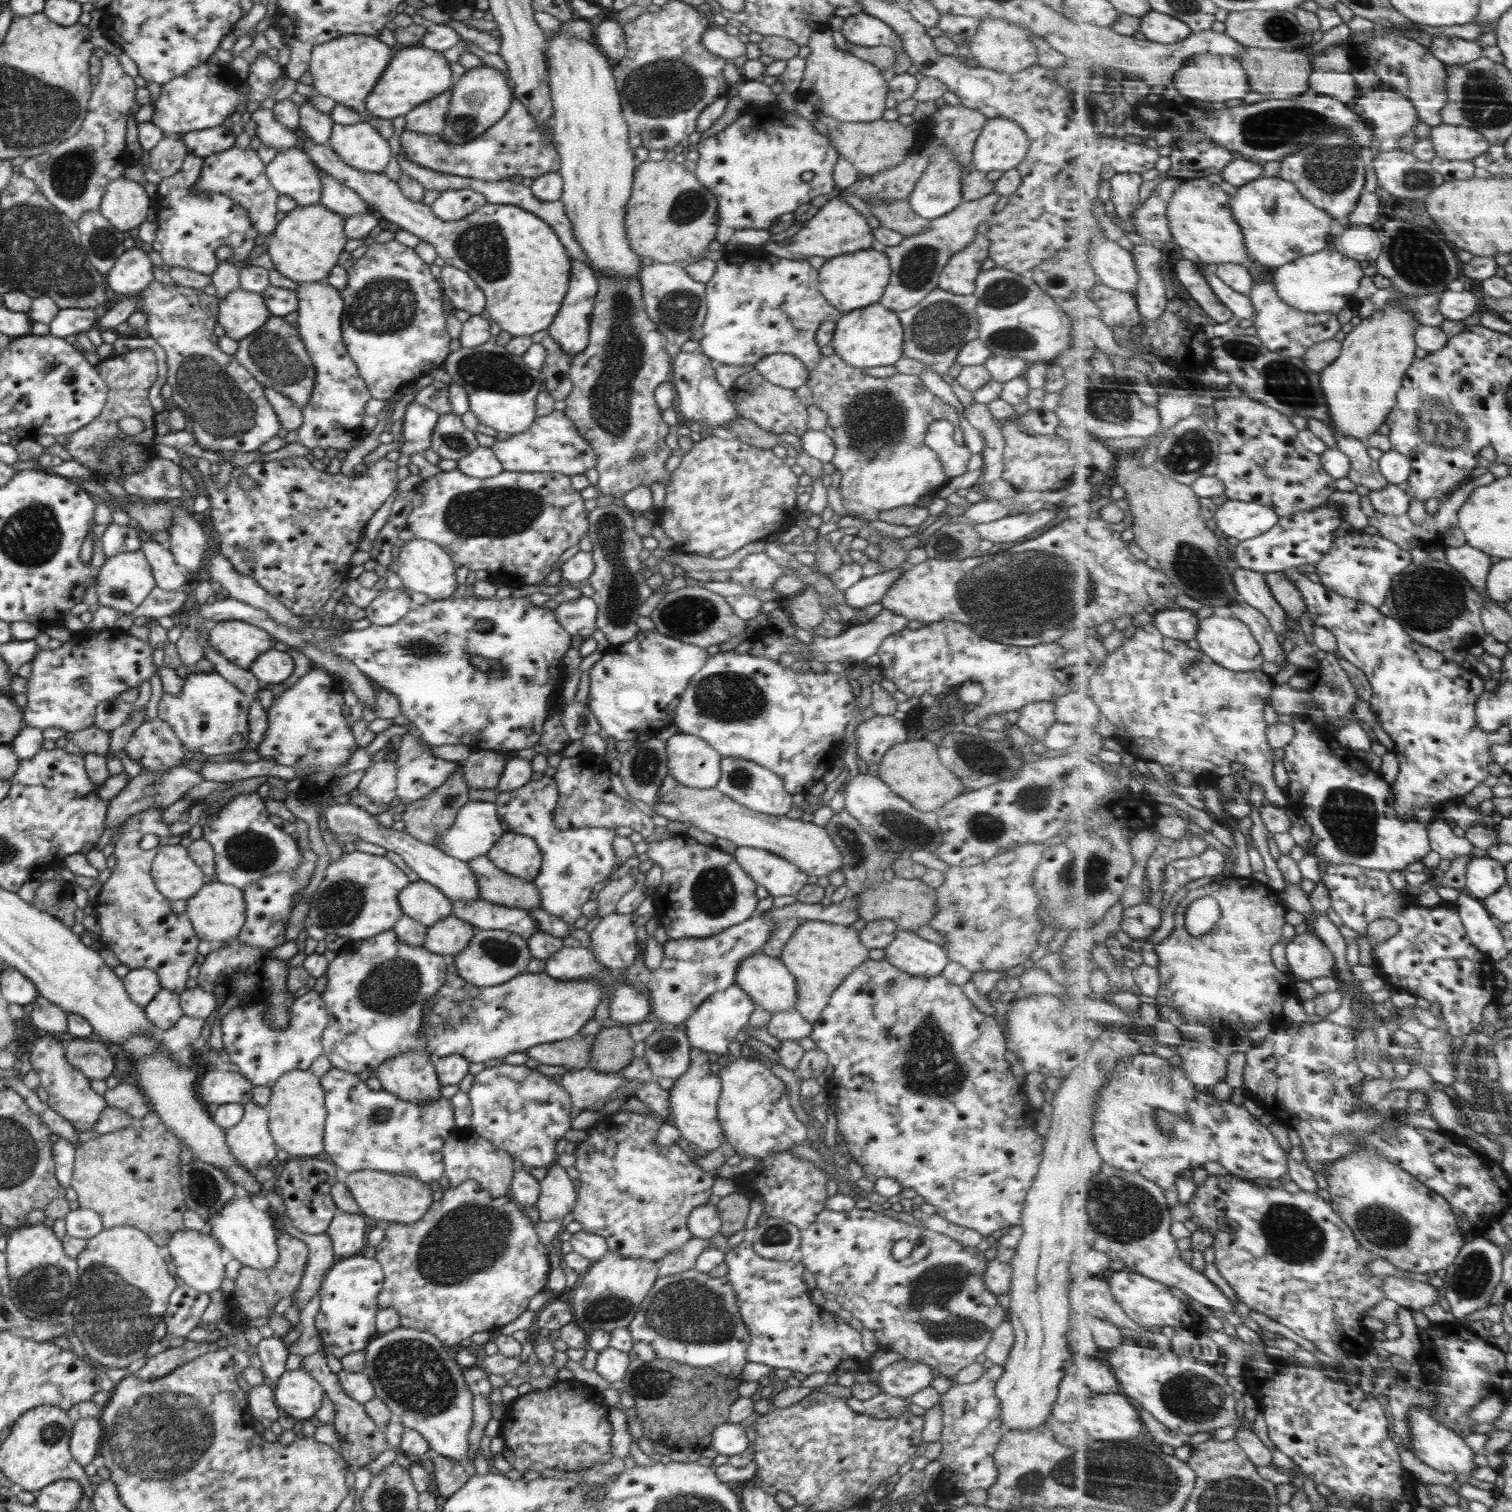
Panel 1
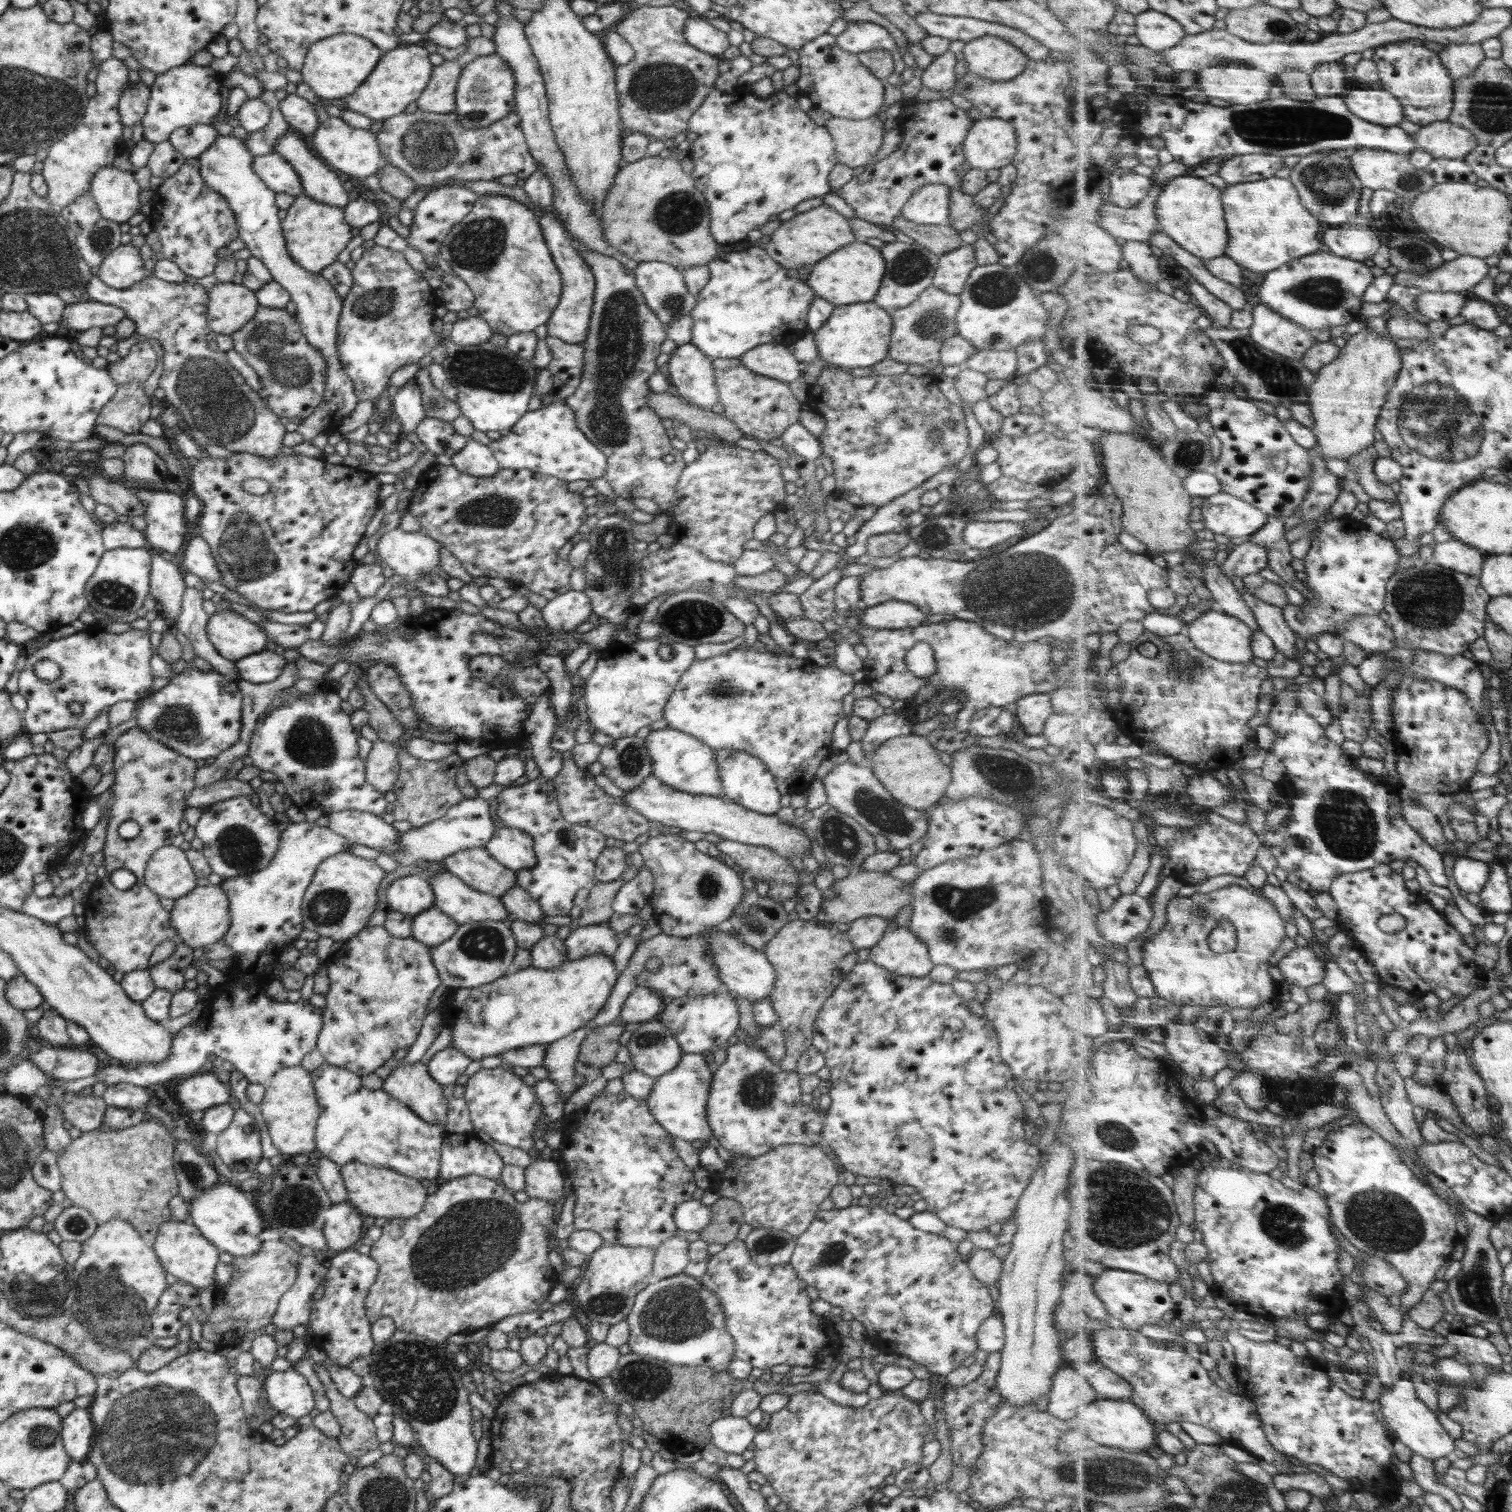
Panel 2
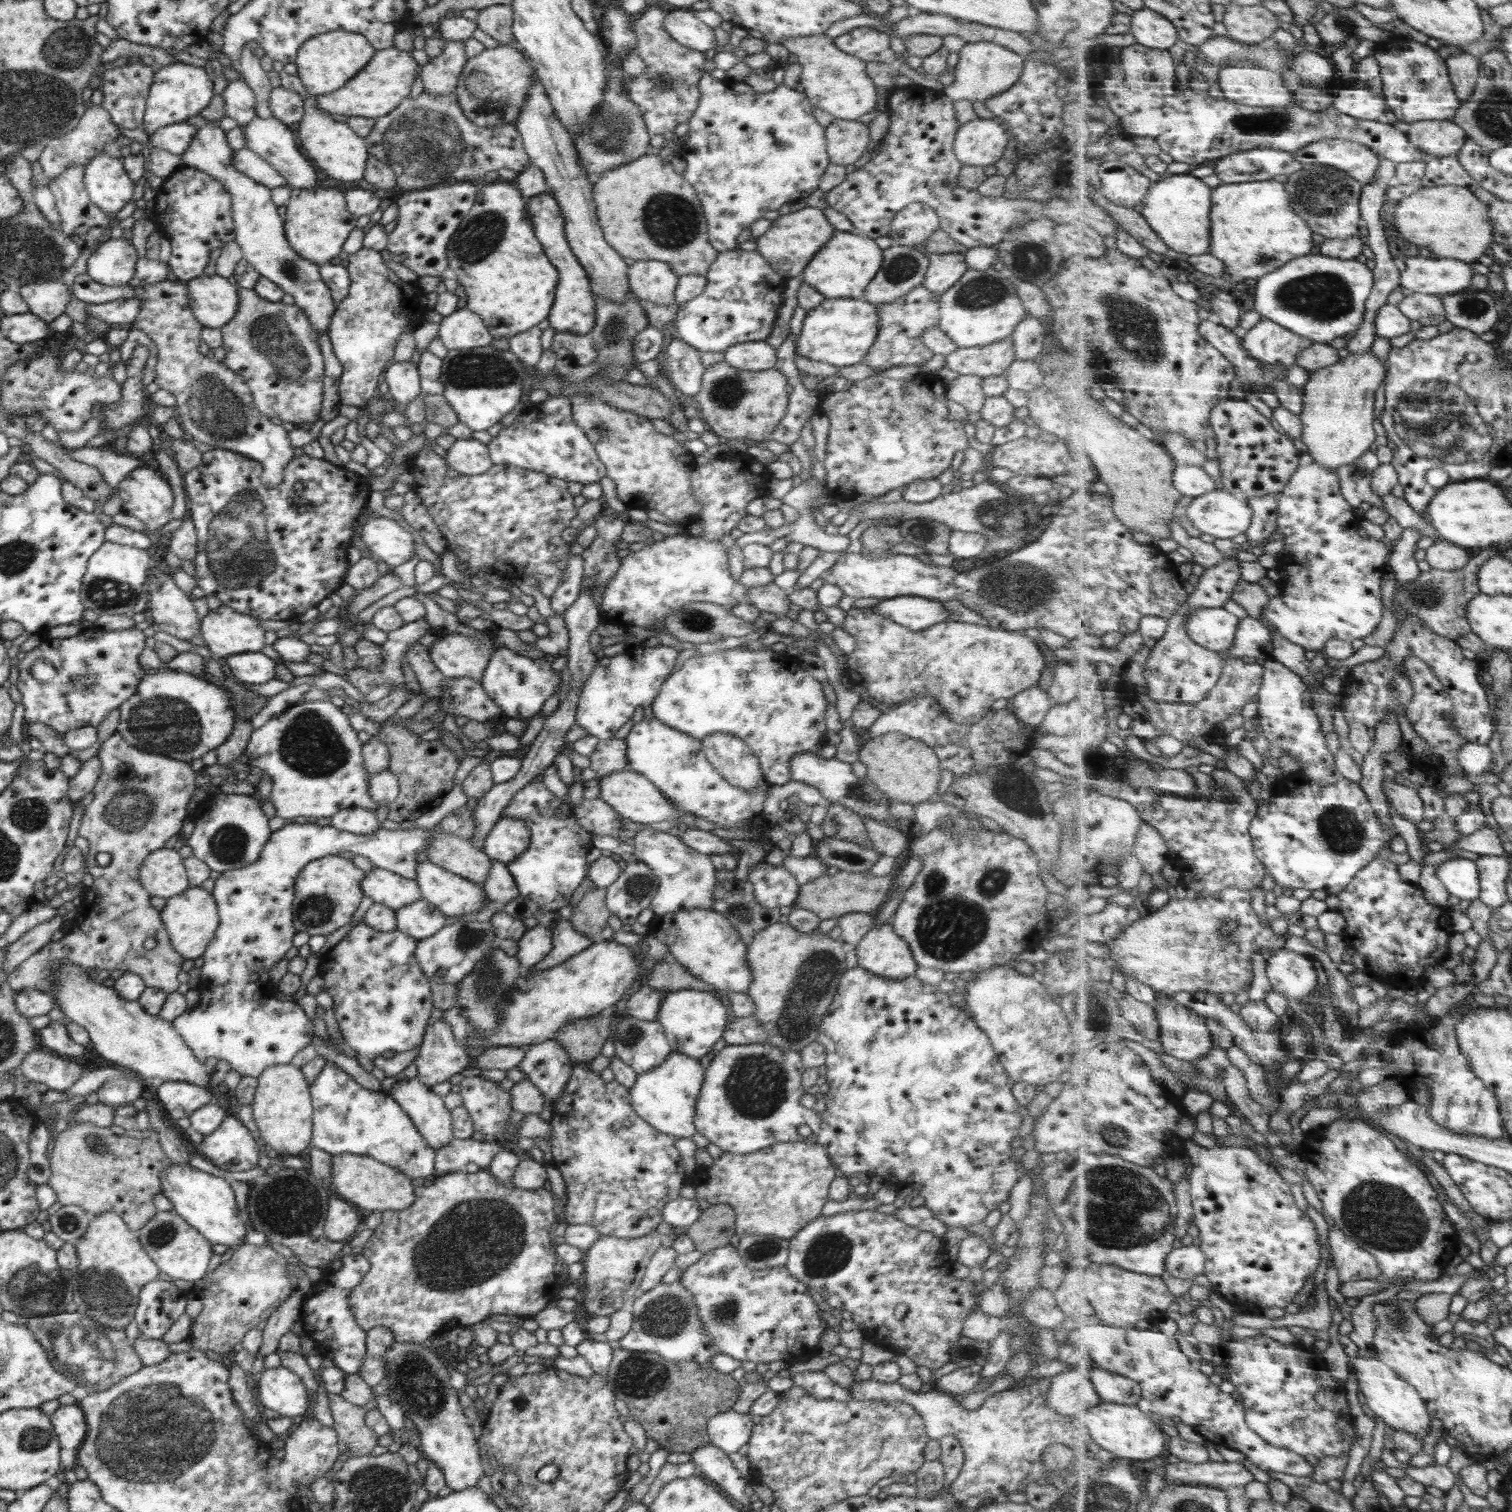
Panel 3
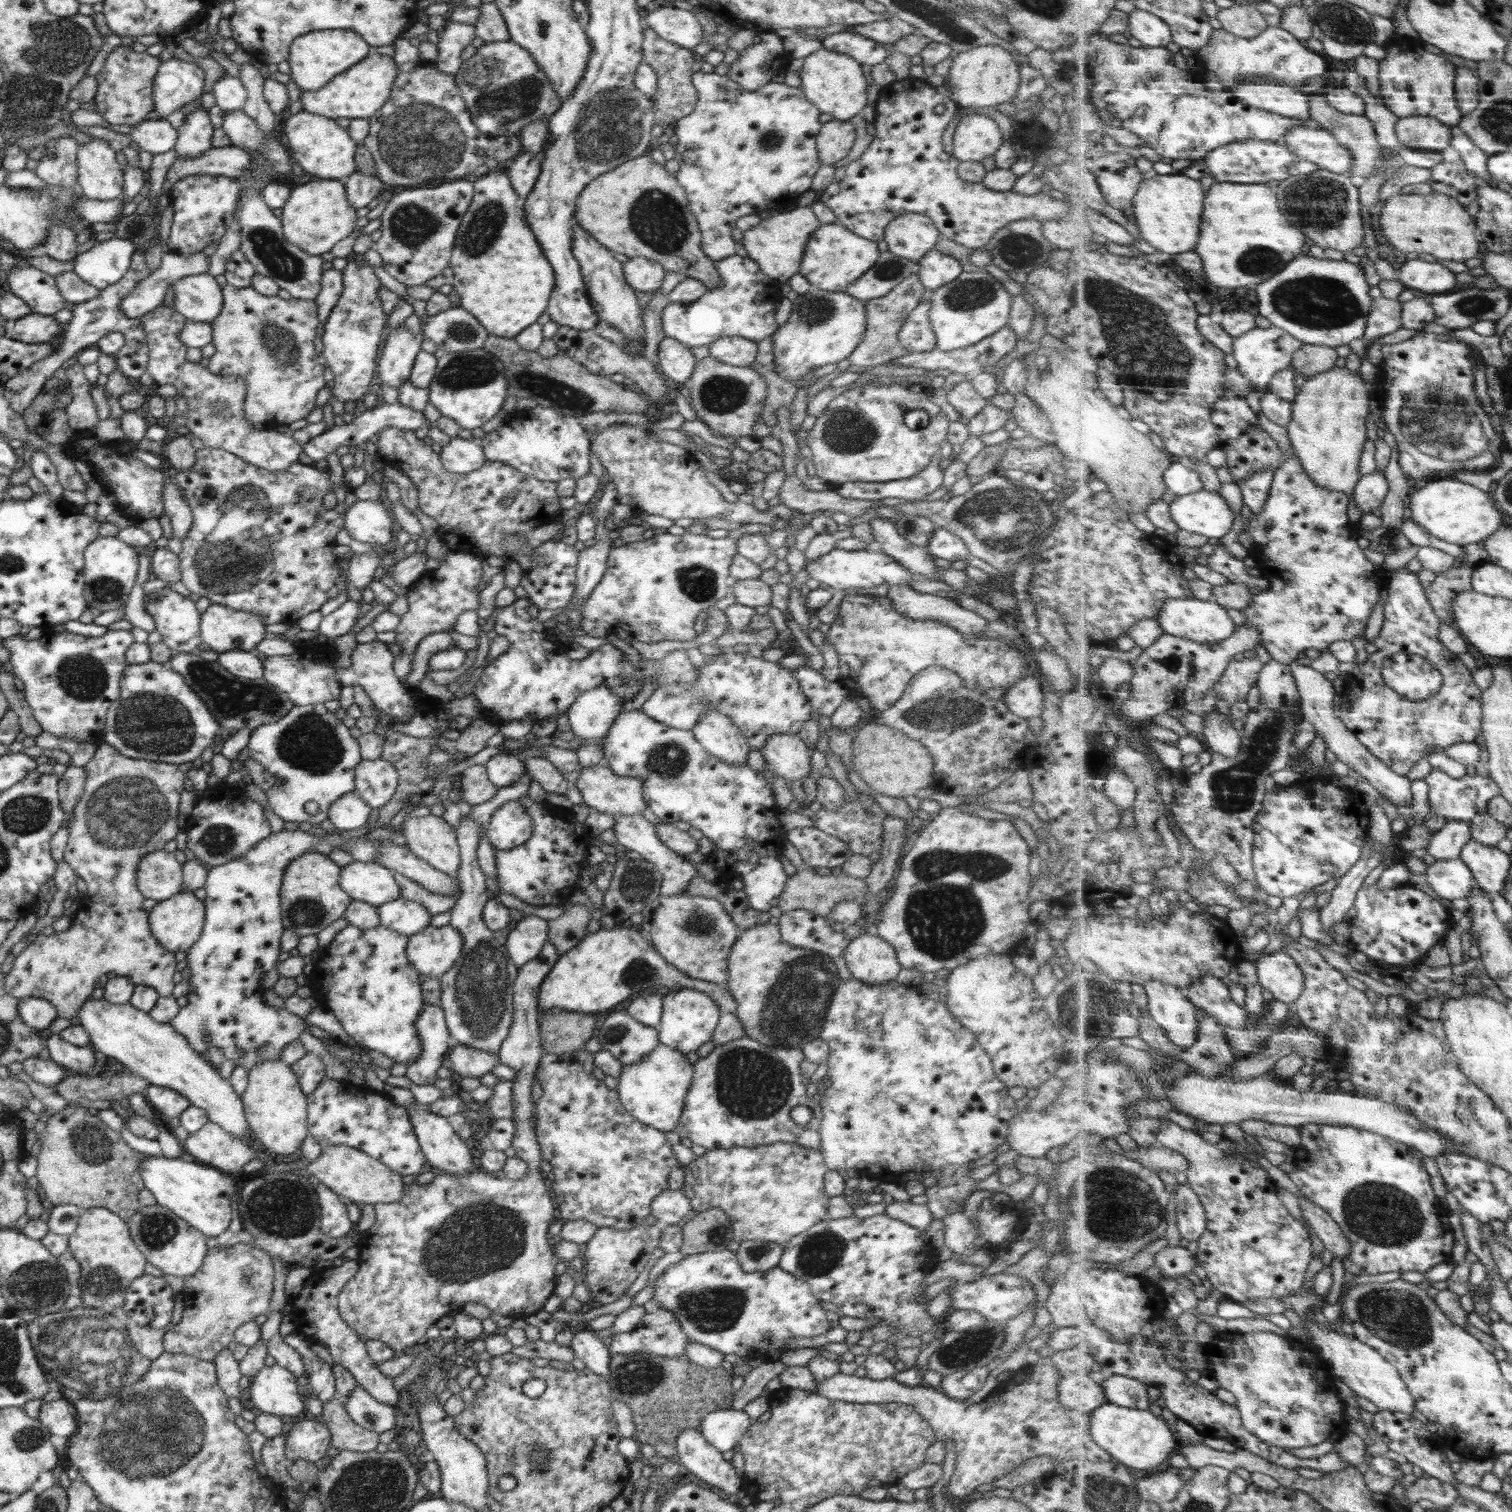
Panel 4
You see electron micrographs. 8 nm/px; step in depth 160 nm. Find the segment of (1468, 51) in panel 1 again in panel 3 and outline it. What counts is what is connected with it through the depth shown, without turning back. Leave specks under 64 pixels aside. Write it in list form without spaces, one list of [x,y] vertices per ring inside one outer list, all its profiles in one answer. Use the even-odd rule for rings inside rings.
[[[1463,52],[1447,59],[1458,96],[1466,103],[1477,92],[1483,67],[1481,57]]]

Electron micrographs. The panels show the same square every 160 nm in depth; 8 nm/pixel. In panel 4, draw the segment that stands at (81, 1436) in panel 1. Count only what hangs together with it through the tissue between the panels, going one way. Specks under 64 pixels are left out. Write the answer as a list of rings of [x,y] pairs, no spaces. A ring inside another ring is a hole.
[[[64,1397],[51,1402],[44,1401],[36,1418],[50,1432],[67,1440],[77,1431],[75,1407],[71,1397]]]

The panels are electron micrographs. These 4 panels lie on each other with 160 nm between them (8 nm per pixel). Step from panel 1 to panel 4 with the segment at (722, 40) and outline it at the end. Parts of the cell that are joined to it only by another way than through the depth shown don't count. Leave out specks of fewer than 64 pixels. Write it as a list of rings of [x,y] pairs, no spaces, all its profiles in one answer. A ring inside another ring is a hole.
[[[658,7],[649,13],[643,12],[643,22],[660,38],[692,50],[704,40],[706,33],[692,14],[678,7]]]

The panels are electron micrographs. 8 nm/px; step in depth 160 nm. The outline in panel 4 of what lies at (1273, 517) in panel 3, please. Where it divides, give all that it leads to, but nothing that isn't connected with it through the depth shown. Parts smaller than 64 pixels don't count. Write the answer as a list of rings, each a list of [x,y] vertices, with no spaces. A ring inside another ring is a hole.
[[[1266,467],[1239,484],[1242,486],[1246,505],[1254,514],[1261,513],[1264,510],[1274,481],[1275,470],[1272,467]]]

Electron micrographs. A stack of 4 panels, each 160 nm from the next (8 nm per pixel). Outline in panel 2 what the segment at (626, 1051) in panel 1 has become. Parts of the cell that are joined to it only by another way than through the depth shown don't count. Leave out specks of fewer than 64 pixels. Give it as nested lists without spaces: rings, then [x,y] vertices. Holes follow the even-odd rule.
[[[611,1023],[595,1026],[579,1044],[577,1060],[598,1071],[615,1062],[616,1052],[620,1047],[618,1040],[623,1032],[623,1027]]]

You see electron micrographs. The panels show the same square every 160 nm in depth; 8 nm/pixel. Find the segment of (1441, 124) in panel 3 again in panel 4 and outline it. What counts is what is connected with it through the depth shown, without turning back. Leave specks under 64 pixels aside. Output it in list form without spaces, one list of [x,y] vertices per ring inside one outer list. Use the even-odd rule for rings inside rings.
[[[1430,116],[1400,117],[1396,133],[1402,142],[1402,147],[1426,151],[1443,152],[1448,146],[1452,146],[1454,140],[1452,126]]]

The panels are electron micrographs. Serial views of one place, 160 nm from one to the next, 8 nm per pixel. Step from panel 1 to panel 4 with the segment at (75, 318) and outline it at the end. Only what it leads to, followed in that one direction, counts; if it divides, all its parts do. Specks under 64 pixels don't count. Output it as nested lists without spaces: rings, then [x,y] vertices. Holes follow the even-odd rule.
[[[203,252],[192,256],[164,253],[160,268],[138,282],[119,303],[119,308],[128,318],[142,318],[158,308],[166,296],[166,290],[175,281],[184,276],[207,273],[208,268],[209,258]]]

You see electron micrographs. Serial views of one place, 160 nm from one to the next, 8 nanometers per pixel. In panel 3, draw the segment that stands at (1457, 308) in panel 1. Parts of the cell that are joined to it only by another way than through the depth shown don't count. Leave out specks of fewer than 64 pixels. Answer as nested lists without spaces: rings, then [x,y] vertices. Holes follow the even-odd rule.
[[[1414,293],[1400,303],[1402,312],[1422,326],[1440,326],[1449,320],[1443,296],[1438,294]]]

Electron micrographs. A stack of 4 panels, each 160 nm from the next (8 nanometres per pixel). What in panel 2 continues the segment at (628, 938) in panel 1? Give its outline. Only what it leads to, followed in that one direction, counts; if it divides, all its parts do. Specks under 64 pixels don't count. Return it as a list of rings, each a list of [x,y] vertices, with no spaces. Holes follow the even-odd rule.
[[[609,922],[578,927],[563,940],[567,960],[578,960],[590,955],[613,957],[621,941],[616,937],[617,934]]]

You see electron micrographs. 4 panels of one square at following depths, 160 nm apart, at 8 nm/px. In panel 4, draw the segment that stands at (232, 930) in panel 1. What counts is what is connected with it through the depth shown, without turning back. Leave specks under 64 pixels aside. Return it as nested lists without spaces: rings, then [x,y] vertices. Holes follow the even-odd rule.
[[[182,890],[169,899],[158,901],[149,912],[149,929],[156,940],[172,952],[186,952],[190,945],[197,942],[205,921],[205,904],[192,891]]]

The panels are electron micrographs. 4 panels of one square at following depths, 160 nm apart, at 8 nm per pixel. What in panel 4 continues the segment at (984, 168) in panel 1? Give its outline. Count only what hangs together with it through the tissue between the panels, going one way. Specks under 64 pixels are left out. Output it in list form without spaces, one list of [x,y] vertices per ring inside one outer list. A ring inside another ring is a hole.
[[[972,113],[964,116],[954,132],[952,154],[958,162],[982,162],[998,152],[1004,140],[994,120]]]

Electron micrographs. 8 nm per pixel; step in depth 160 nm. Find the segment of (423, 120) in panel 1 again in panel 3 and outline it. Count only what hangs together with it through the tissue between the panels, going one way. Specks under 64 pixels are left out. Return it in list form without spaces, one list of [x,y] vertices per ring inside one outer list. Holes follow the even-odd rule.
[[[444,40],[442,54],[431,58],[421,68],[423,88],[434,96],[454,95],[467,57],[464,41]]]

